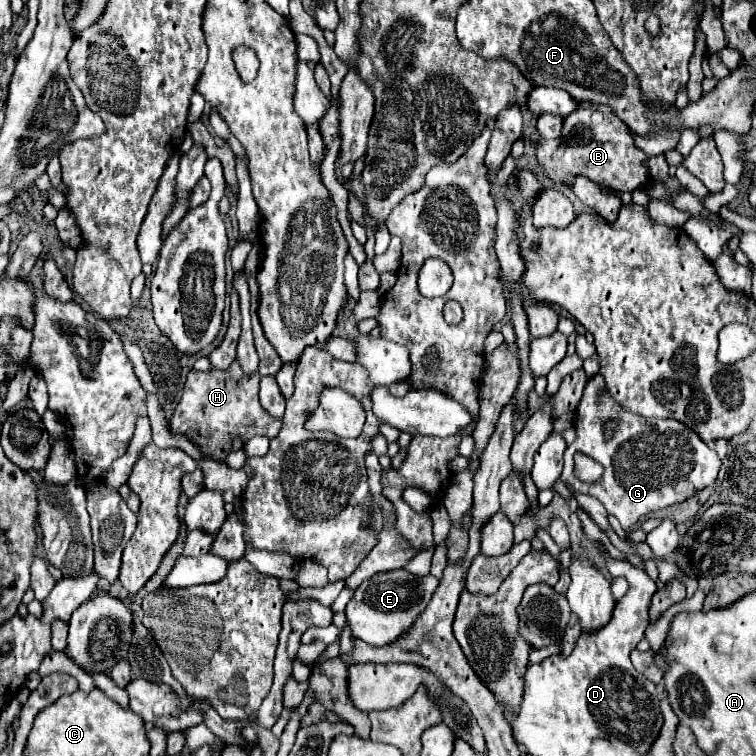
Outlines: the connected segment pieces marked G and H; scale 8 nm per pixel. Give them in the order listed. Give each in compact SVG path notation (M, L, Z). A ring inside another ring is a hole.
M593 375L583 391L583 397L575 409L573 427L577 431L577 439L565 449L565 469L563 469L563 483L571 485L575 493L585 493L599 499L609 515L615 515L621 527L627 531L635 525L641 517L659 511L671 503L685 501L695 491L711 485L717 479L721 459L713 449L705 445L703 439L695 431L691 431L685 423L667 419L667 423L653 423L645 417L633 415L623 411L615 405L609 397L601 399L601 391L605 387L603 375ZM605 419L619 419L619 431L613 439L603 437L603 421ZM581 451L593 459L597 459L603 467L603 479L599 483L587 485L575 479L573 475L573 453Z
M235 359L235 363L231 363L227 371L219 371L215 367L211 367L209 371L191 369L181 401L169 423L171 433L185 435L201 449L203 459L213 461L225 461L229 451L240 450L256 435L269 439L276 437L281 431L283 419L271 419L267 411L263 411L263 405L259 403L259 379L261 375L257 371L251 377L243 375L239 359Z

